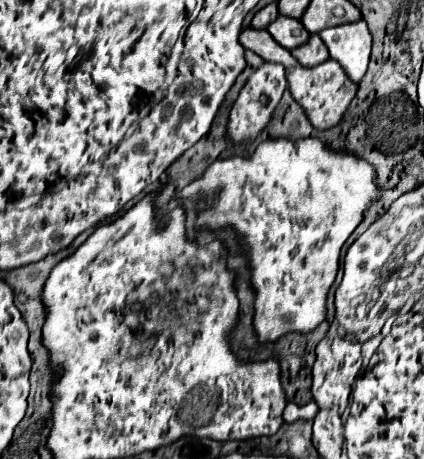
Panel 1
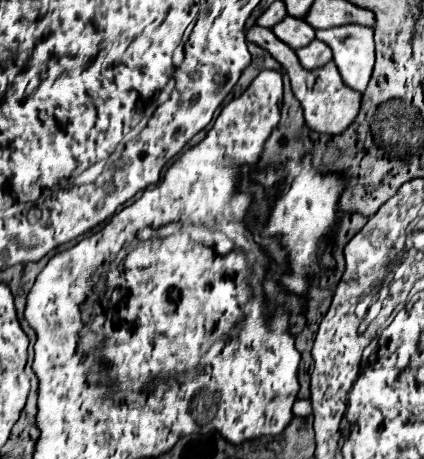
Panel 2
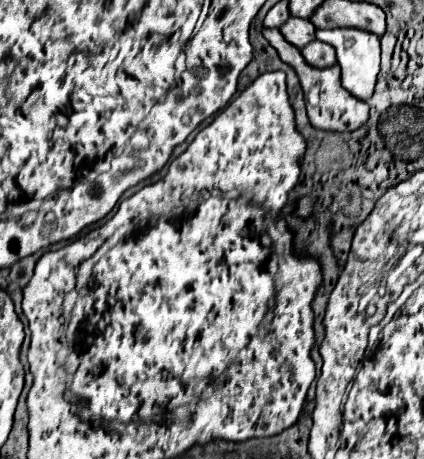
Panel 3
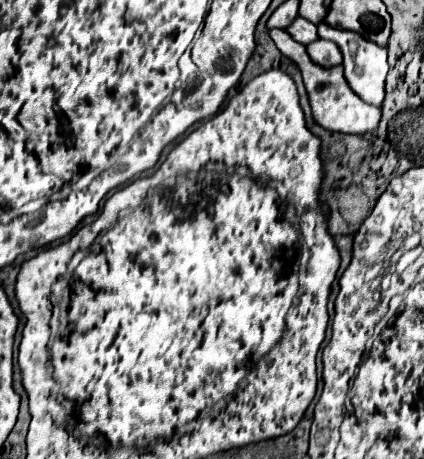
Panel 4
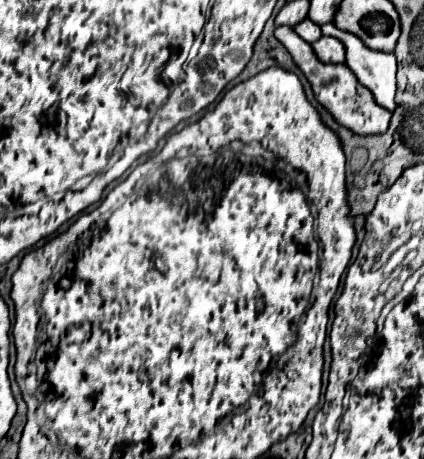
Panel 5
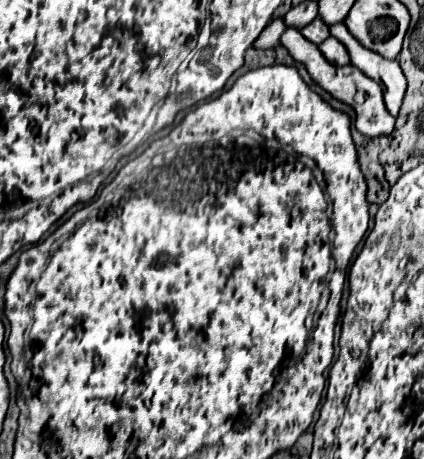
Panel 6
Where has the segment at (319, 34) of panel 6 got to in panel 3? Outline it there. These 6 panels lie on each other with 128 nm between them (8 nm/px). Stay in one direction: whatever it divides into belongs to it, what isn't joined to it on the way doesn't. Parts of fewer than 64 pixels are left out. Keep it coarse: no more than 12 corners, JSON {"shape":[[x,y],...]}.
{"shape":[[290,18],[280,28],[290,44],[304,48],[316,28],[306,18]]}

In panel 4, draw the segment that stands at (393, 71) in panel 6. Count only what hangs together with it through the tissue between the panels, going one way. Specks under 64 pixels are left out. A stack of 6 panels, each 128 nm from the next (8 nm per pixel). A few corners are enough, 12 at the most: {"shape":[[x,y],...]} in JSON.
{"shape":[[326,22],[318,36],[336,42],[344,76],[364,102],[386,96],[388,50]]}

